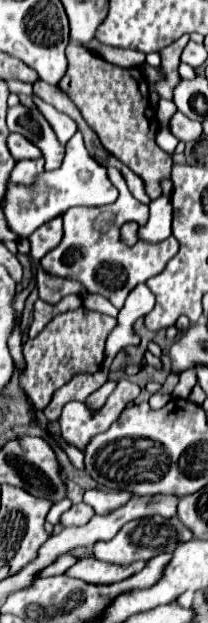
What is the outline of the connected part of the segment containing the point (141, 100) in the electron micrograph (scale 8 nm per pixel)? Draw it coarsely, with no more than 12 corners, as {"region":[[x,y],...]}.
{"region":[[67,46],[59,88],[153,200],[173,158],[141,70]]}

